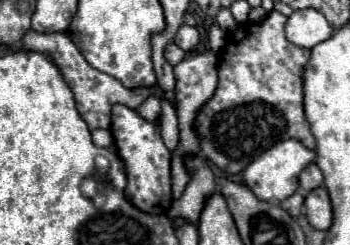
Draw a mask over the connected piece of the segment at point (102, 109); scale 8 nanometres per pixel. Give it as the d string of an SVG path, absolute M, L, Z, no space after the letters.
M29 30L23 38L23 48L25 50L37 50L37 52L47 52L51 54L53 62L59 66L65 82L69 84L73 96L75 96L75 104L77 104L77 112L81 114L81 118L87 122L89 130L97 130L97 128L109 128L111 122L111 106L113 104L125 104L129 108L139 108L143 104L143 100L147 100L149 96L155 96L161 100L161 110L165 114L165 146L173 152L179 140L179 128L177 128L177 116L175 116L175 108L171 106L171 102L167 100L167 96L163 94L163 90L155 84L155 86L139 86L139 88L125 88L117 78L111 78L109 74L103 74L99 70L95 70L77 50L77 46L67 38L67 34L39 34Z

